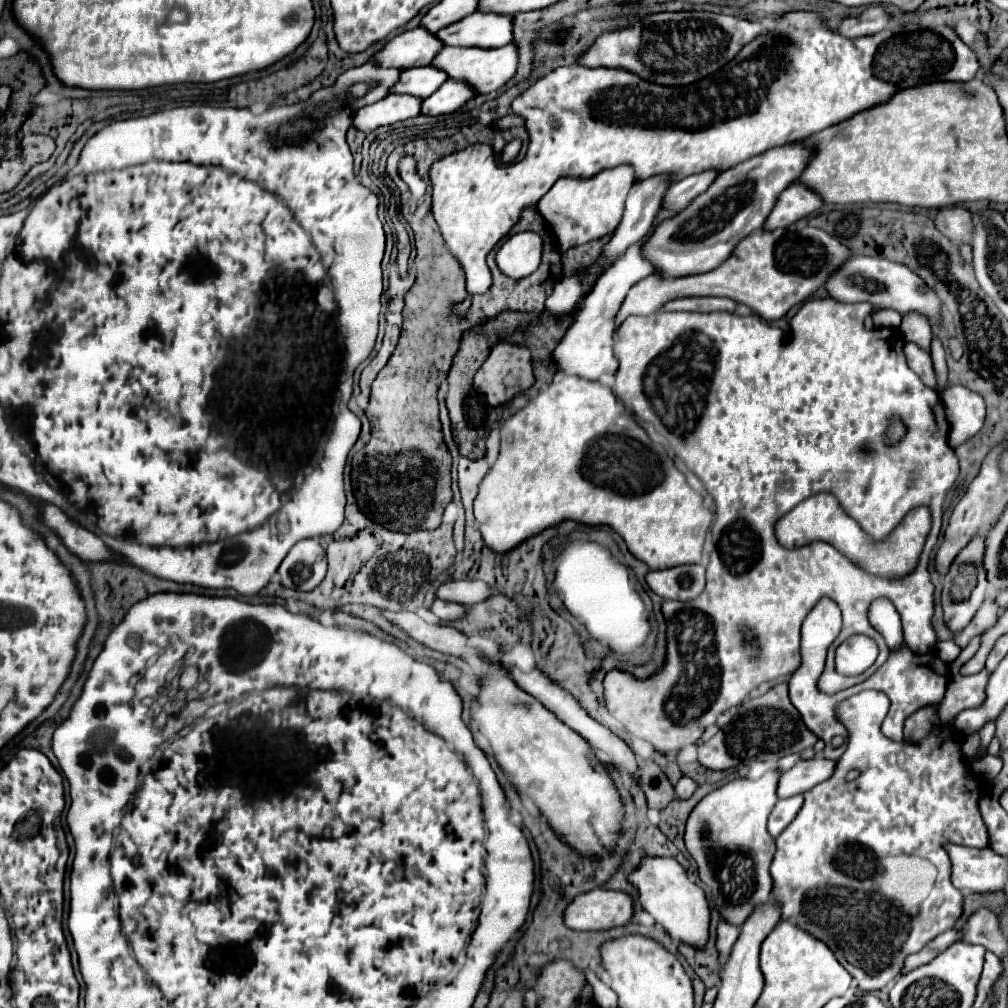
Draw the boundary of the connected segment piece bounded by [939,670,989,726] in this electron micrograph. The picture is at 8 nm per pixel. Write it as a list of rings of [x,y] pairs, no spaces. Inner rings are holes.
[[[985,670],[973,676],[961,676],[961,674],[951,676],[939,710],[939,718],[945,726],[953,724],[957,712],[965,708],[975,708],[985,700],[987,678],[989,674]]]

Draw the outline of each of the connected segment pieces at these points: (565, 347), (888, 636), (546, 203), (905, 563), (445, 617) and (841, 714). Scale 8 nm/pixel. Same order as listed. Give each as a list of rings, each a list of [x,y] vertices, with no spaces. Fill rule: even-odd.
[[[645,234],[637,244],[627,248],[627,252],[621,254],[611,264],[611,268],[607,268],[607,272],[603,276],[599,276],[599,280],[587,294],[581,312],[577,314],[575,322],[567,330],[561,344],[555,348],[555,360],[561,368],[561,372],[583,376],[587,380],[597,380],[605,372],[609,372],[609,374],[617,372],[617,358],[613,354],[613,332],[615,332],[613,318],[617,316],[629,288],[633,284],[637,284],[639,280],[643,280],[645,276],[651,276],[655,272],[653,264],[649,260],[645,260],[645,256],[641,254],[649,236],[651,234]]]
[[[875,600],[869,610],[869,620],[873,622],[873,628],[883,634],[885,644],[891,652],[901,648],[901,644],[903,644],[901,620],[889,600]]]
[[[629,164],[609,168],[585,180],[579,180],[579,178],[557,180],[557,184],[553,184],[553,188],[541,198],[537,208],[545,218],[545,222],[549,224],[549,228],[553,230],[553,234],[557,236],[559,250],[565,252],[569,248],[575,248],[611,234],[623,218],[625,198],[629,188],[633,186],[633,180],[635,180],[635,172],[633,168],[629,168]]]
[[[819,492],[815,496],[809,496],[805,502],[797,504],[781,520],[777,520],[775,536],[777,536],[779,544],[783,544],[785,548],[799,548],[813,540],[825,540],[825,542],[833,544],[835,548],[839,548],[849,560],[859,564],[869,574],[885,576],[885,578],[901,578],[915,568],[921,548],[923,548],[923,540],[929,534],[929,528],[931,528],[929,508],[915,508],[907,514],[903,524],[899,524],[895,528],[895,532],[889,536],[887,542],[875,544],[873,540],[869,540],[869,536],[865,536],[865,532],[859,528],[859,524],[845,514],[845,510],[841,508],[841,504],[837,502],[837,498],[833,494]]]
[[[435,600],[429,608],[431,614],[435,614],[439,620],[449,622],[449,620],[459,620],[465,616],[465,606],[455,604],[455,602],[445,602],[445,600]]]
[[[863,690],[863,692],[859,692],[859,694],[855,694],[855,696],[851,696],[851,698],[837,704],[835,716],[847,728],[847,734],[849,734],[847,736],[847,750],[837,760],[837,768],[833,770],[833,776],[829,776],[829,780],[813,786],[809,792],[803,794],[805,796],[803,808],[799,810],[795,820],[789,824],[789,828],[785,828],[785,832],[781,832],[781,836],[777,838],[777,852],[775,852],[773,862],[771,862],[773,902],[779,906],[781,918],[783,920],[787,918],[787,920],[795,922],[795,926],[799,926],[801,930],[805,930],[811,936],[825,942],[833,950],[839,964],[857,980],[859,988],[863,988],[865,992],[881,990],[887,982],[891,982],[901,972],[903,960],[907,958],[907,954],[921,950],[937,934],[953,928],[955,920],[961,916],[961,912],[963,912],[963,894],[957,888],[953,888],[953,884],[951,884],[949,856],[947,856],[943,844],[951,842],[951,844],[973,846],[973,848],[989,846],[987,828],[985,828],[985,824],[981,820],[981,812],[979,812],[979,804],[977,804],[979,796],[985,792],[985,788],[983,788],[983,784],[979,784],[973,778],[967,764],[963,762],[963,754],[961,754],[957,734],[953,730],[949,730],[949,728],[941,728],[939,734],[931,734],[929,738],[925,738],[921,742],[893,742],[887,736],[883,736],[883,732],[881,732],[882,721],[889,710],[889,706],[890,702],[887,696],[883,692],[877,692],[877,690]],[[853,768],[861,770],[861,776],[857,780],[853,780],[853,782],[847,782],[845,776]]]

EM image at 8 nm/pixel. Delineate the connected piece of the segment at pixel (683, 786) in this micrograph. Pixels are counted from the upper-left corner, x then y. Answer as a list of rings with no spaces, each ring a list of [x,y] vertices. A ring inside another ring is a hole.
[[[683,776],[683,778],[675,784],[675,796],[677,796],[679,800],[687,800],[687,798],[695,792],[695,788],[697,788],[697,784],[695,784],[691,778]]]

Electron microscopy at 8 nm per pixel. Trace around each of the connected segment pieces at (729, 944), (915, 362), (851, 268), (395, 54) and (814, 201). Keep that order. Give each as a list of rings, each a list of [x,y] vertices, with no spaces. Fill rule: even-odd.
[[[721,922],[719,924],[719,928],[717,928],[717,950],[719,950],[721,964],[729,958],[729,952],[733,948],[737,936],[739,936],[739,930],[735,926],[731,926],[727,922]]]
[[[907,342],[905,344],[905,356],[907,356],[909,368],[923,380],[923,384],[937,390],[937,376],[935,376],[931,354],[927,350],[919,348],[915,342]]]
[[[851,256],[843,268],[837,268],[837,272],[829,278],[829,284],[825,284],[825,290],[833,300],[843,302],[869,302],[877,308],[893,308],[899,314],[905,312],[921,312],[927,318],[939,318],[941,300],[939,296],[909,268],[903,264],[885,260],[885,258],[869,258],[869,256]]]
[[[423,28],[407,30],[391,38],[373,58],[371,62],[381,68],[415,68],[425,66],[433,60],[433,56],[443,48],[441,40],[433,34],[425,32]]]
[[[791,184],[777,200],[773,212],[767,218],[767,230],[791,226],[793,222],[817,212],[823,208],[821,196],[809,190],[805,184]]]

